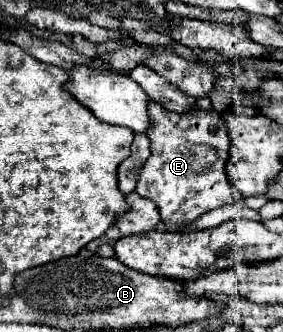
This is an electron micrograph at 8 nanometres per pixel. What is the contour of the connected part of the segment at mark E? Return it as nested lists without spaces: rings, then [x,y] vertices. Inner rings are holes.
[[[149,102],[149,114],[151,114],[151,122],[153,122],[153,126],[147,132],[149,140],[151,140],[151,156],[139,172],[137,194],[155,202],[165,230],[169,230],[169,232],[183,230],[185,226],[195,222],[205,212],[221,208],[225,204],[239,202],[241,194],[237,188],[233,188],[233,184],[229,182],[229,174],[227,174],[229,134],[227,134],[227,126],[225,126],[223,118],[219,116],[219,112],[197,108],[197,110],[193,110],[193,114],[173,114],[173,112],[165,110],[163,106]]]

